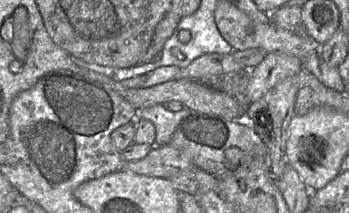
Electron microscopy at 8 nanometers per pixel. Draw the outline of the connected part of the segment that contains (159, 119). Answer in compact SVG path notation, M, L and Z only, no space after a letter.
M157 104L138 111L136 119L143 118L150 120L156 130L155 145L164 146L169 144L180 122L191 113L192 110L187 107L184 107L178 112L173 112L166 109L163 104Z

